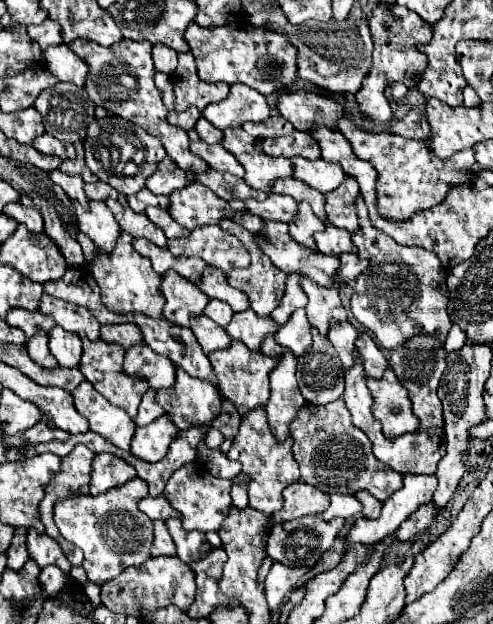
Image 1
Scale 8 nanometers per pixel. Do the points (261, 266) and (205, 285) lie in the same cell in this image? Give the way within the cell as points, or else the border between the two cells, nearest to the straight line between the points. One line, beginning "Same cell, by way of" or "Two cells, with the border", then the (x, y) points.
Two cells, with the border (226, 270), (225, 275), (226, 278), (229, 280), (230, 286), (233, 286), (234, 288), (241, 290), (246, 296), (248, 296), (250, 307)

